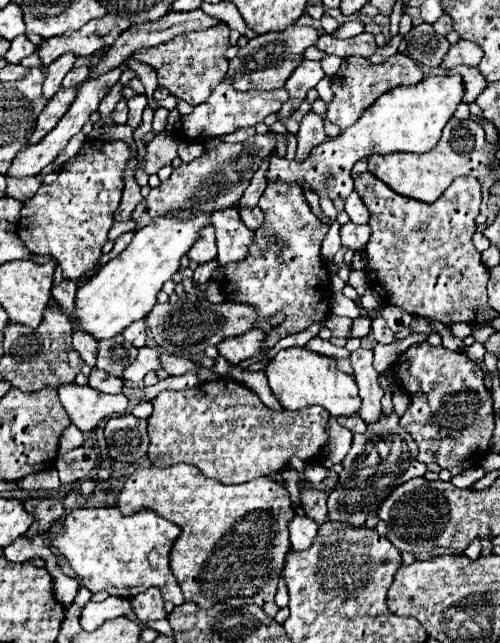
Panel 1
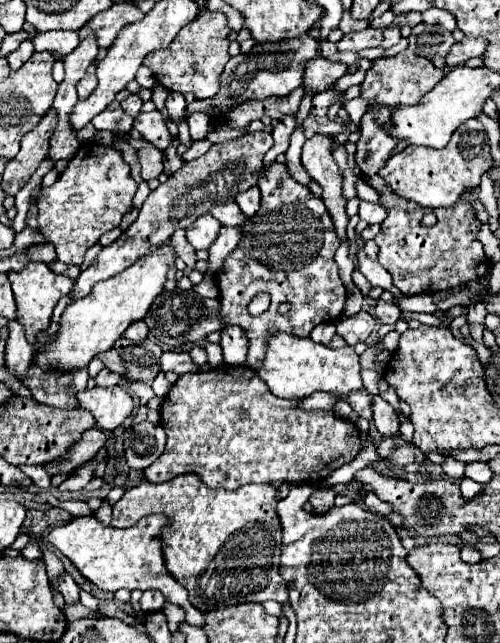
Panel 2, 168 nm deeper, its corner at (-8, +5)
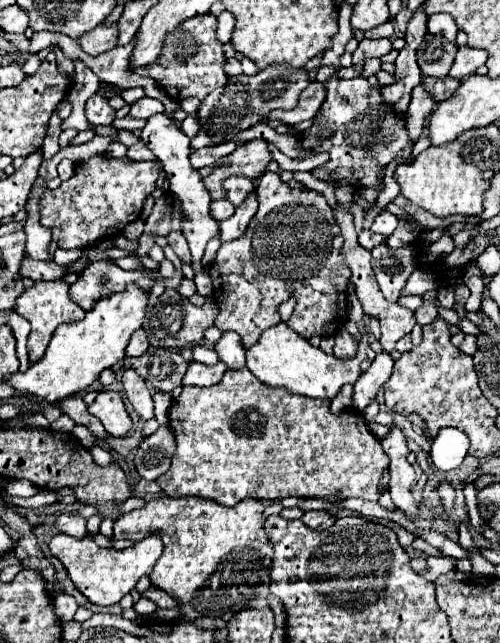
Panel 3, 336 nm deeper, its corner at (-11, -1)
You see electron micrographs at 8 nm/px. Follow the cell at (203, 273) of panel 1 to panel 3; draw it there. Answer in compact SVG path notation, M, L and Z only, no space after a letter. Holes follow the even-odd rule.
M250 195L240 207L236 207L236 213L230 219L220 221L222 243L224 241L234 241L236 237L240 237L244 233L244 229L248 227L250 219L254 217L256 209L258 209L258 199L256 199L256 195Z

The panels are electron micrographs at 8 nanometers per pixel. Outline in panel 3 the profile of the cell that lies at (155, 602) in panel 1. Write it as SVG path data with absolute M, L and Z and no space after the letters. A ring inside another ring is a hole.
M140 597L140 601L134 605L134 609L136 609L138 615L150 615L150 613L154 613L158 607L156 607L156 603L150 601L148 597Z

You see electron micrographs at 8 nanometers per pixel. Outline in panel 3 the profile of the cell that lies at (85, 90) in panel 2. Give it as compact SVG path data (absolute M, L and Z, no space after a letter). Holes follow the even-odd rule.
M94 93L86 101L86 117L92 125L110 125L114 121L116 111L110 107L108 99L102 97L100 93Z

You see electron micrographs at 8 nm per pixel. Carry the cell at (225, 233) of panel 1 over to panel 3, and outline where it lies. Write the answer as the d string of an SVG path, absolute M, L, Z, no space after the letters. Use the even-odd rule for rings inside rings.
M212 201L212 205L210 205L210 213L216 221L224 221L224 219L232 217L234 209L236 207L230 201Z

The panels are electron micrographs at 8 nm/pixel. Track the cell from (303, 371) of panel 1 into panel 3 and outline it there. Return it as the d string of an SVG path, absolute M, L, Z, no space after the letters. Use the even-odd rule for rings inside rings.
M278 323L262 333L258 343L246 351L246 367L268 387L284 387L290 393L298 393L314 399L334 399L346 383L356 383L360 377L360 363L366 359L366 345L358 347L358 353L348 359L326 355L320 347L312 347L286 323Z

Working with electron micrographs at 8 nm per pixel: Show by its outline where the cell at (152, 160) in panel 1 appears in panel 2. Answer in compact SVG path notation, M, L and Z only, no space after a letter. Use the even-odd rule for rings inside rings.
M145 145L141 149L137 149L137 157L141 163L141 175L145 181L155 179L163 173L163 153L157 151L153 145Z

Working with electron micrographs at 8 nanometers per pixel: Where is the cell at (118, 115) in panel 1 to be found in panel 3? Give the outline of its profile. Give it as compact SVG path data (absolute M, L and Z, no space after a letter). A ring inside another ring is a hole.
M144 97L140 101L136 101L134 105L130 105L130 117L134 119L148 119L156 113L162 113L164 105L160 99L152 99L152 97Z

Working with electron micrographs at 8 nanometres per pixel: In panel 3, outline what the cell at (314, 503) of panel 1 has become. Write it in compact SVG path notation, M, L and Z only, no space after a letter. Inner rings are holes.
M306 511L306 513L302 515L302 521L308 523L310 527L326 529L326 527L330 527L330 525L336 521L336 517L330 515L328 511Z

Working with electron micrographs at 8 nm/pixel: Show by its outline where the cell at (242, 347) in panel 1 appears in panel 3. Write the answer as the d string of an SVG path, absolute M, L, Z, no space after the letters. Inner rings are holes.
M224 333L222 339L216 343L216 353L226 363L228 369L242 369L244 367L244 347L238 333Z

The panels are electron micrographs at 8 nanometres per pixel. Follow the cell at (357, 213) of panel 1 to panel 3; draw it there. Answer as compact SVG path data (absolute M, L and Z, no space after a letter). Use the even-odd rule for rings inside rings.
M384 211L384 213L380 213L380 215L374 219L374 223L372 223L372 227L370 227L370 229L372 229L374 233L390 235L390 233L396 229L396 225L398 225L396 215L392 215L392 213Z

